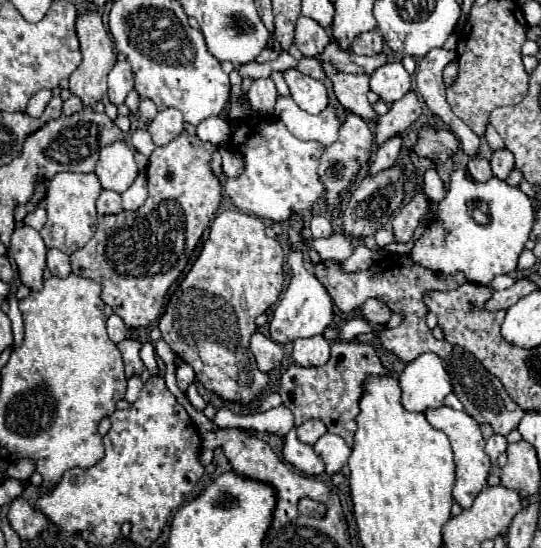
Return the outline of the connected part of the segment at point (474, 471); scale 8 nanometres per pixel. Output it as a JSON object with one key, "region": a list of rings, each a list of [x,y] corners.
{"region":[[[446,405],[438,409],[428,409],[426,419],[434,429],[444,431],[446,437],[450,439],[454,461],[456,461],[456,485],[452,491],[452,497],[462,509],[468,509],[476,499],[476,495],[484,489],[484,473],[490,473],[490,467],[492,467],[490,457],[484,453],[484,439],[480,435],[480,425],[468,413],[450,409]]]}

